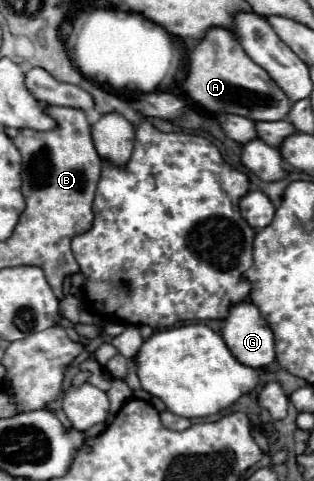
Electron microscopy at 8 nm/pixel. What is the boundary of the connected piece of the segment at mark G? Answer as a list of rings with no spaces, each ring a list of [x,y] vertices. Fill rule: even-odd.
[[[253,303],[231,305],[223,325],[223,339],[233,357],[253,369],[263,369],[275,361],[273,331]]]

